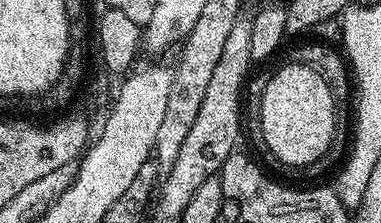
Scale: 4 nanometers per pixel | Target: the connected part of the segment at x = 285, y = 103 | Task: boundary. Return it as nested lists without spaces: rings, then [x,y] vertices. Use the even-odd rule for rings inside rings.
[[[287,63],[264,85],[264,94],[260,97],[260,133],[268,144],[268,149],[284,165],[312,165],[332,145],[336,137],[336,100],[326,87],[326,79],[305,65]]]

